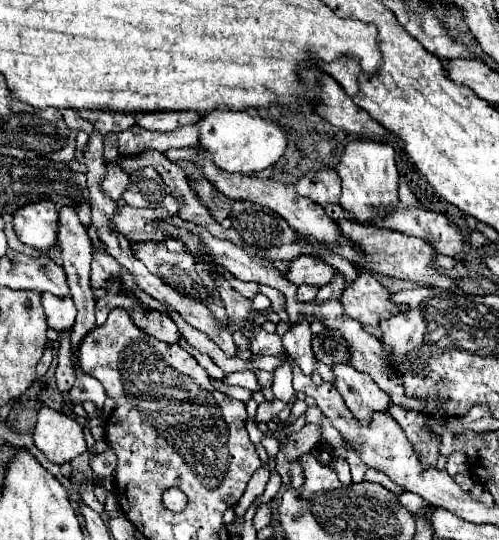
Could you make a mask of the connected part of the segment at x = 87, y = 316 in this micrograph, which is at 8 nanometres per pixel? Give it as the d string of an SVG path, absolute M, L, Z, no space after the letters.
M62 205L58 211L58 241L62 243L62 267L66 271L68 277L68 285L70 285L70 295L76 303L78 315L76 315L76 323L72 327L72 357L76 359L76 343L82 341L84 333L88 333L88 329L94 329L94 295L90 289L90 263L92 263L92 243L88 237L86 227L80 223L80 219L76 217L76 207L74 205Z

